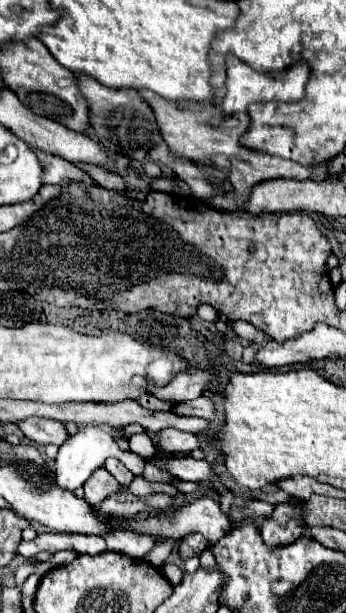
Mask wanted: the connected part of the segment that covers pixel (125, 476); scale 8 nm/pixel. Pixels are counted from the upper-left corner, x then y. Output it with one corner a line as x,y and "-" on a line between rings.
108,458
106,464
104,464
104,468
106,468
122,486
130,486
130,482
134,480
134,474
132,474
120,460
116,460
116,458

